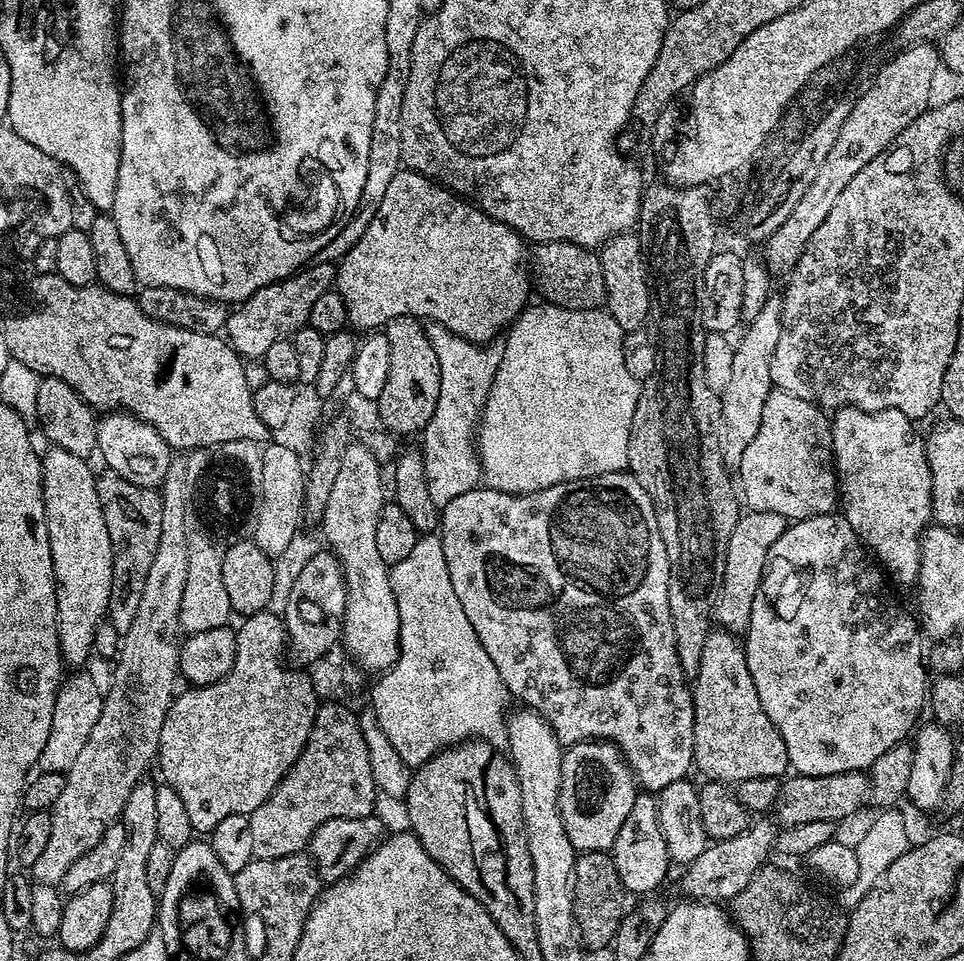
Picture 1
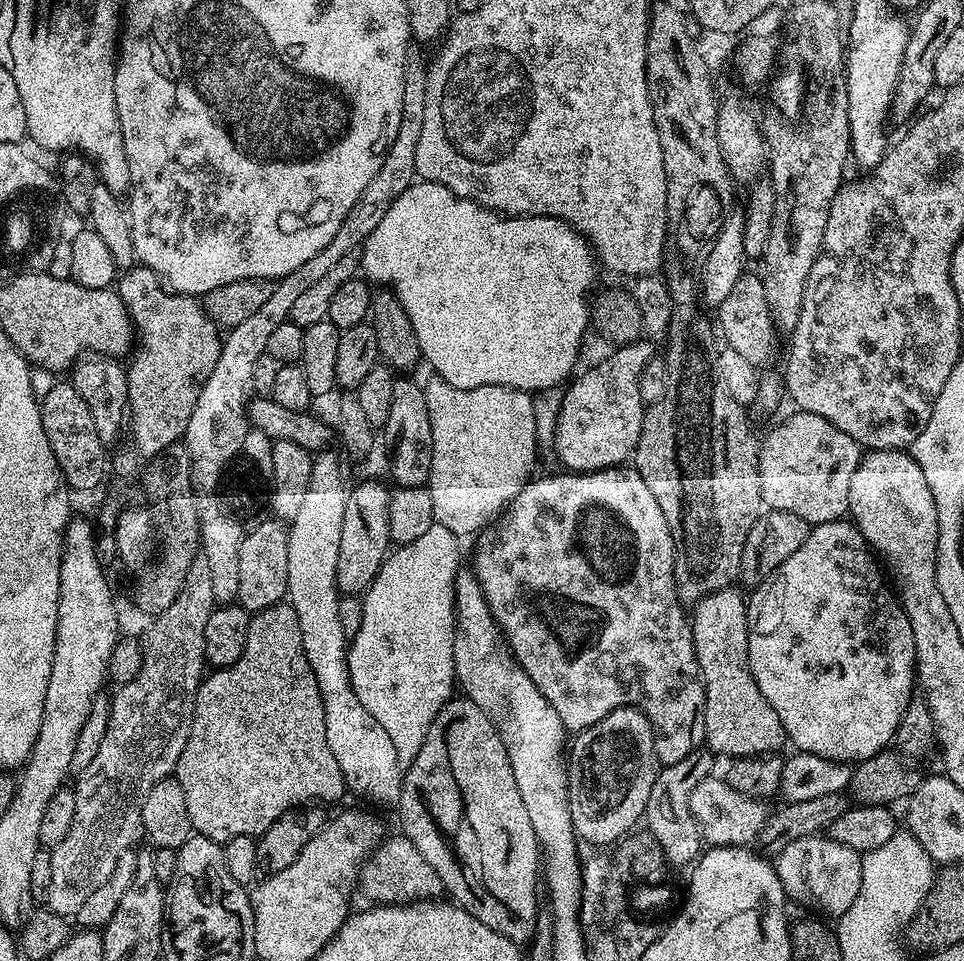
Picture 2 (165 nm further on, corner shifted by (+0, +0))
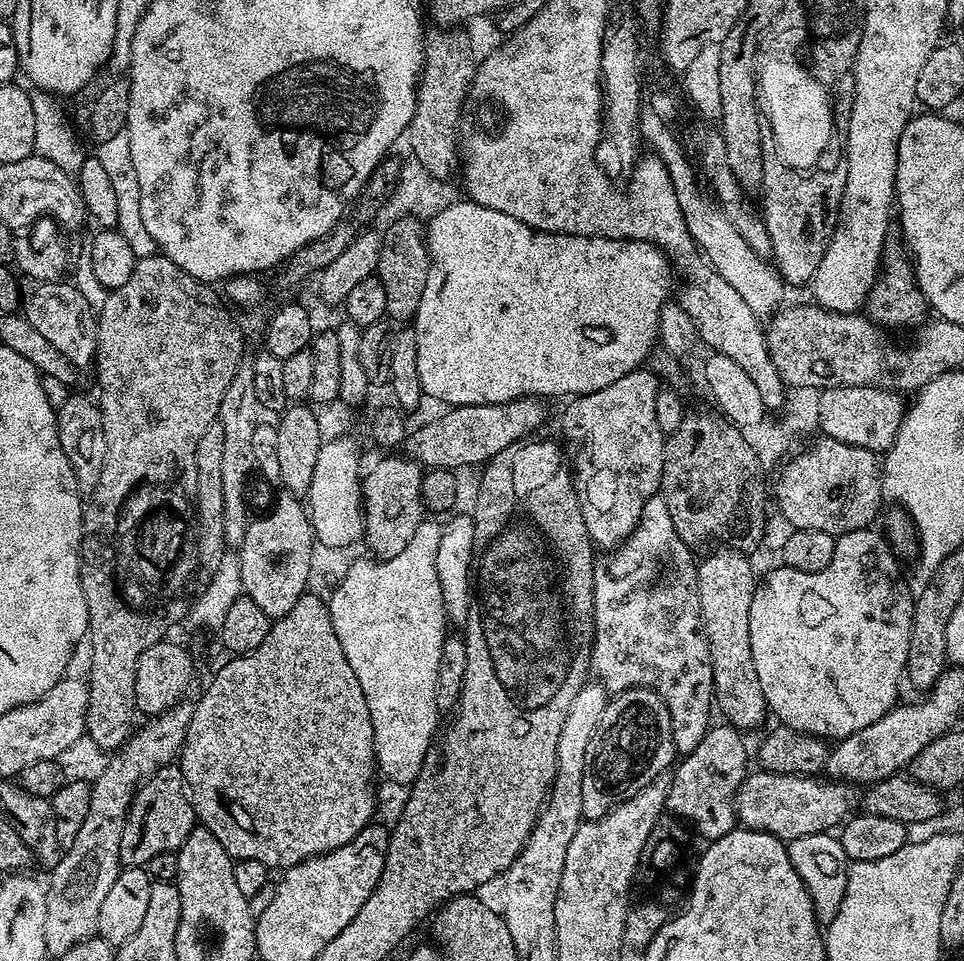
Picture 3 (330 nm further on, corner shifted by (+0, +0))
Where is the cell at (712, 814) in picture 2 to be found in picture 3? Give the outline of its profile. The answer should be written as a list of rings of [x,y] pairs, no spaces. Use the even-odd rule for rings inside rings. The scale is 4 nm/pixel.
[[[752,770],[745,775],[740,789],[736,791],[736,818],[743,827],[751,828],[753,832],[769,832],[785,842],[819,832],[831,833],[853,815],[852,807],[858,804],[856,792],[853,785],[831,778],[783,776]]]

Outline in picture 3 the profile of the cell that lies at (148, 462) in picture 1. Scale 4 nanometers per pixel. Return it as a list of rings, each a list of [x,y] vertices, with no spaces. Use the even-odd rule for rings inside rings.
[[[66,280],[37,283],[32,293],[22,300],[22,315],[65,356],[77,370],[91,369],[96,359],[97,309]]]

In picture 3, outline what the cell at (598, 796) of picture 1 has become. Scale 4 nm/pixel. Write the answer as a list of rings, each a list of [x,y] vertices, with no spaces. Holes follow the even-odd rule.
[[[625,688],[615,693],[586,750],[582,770],[584,820],[601,820],[611,808],[634,798],[634,794],[661,779],[673,767],[677,756],[670,710],[665,700],[652,688]]]

